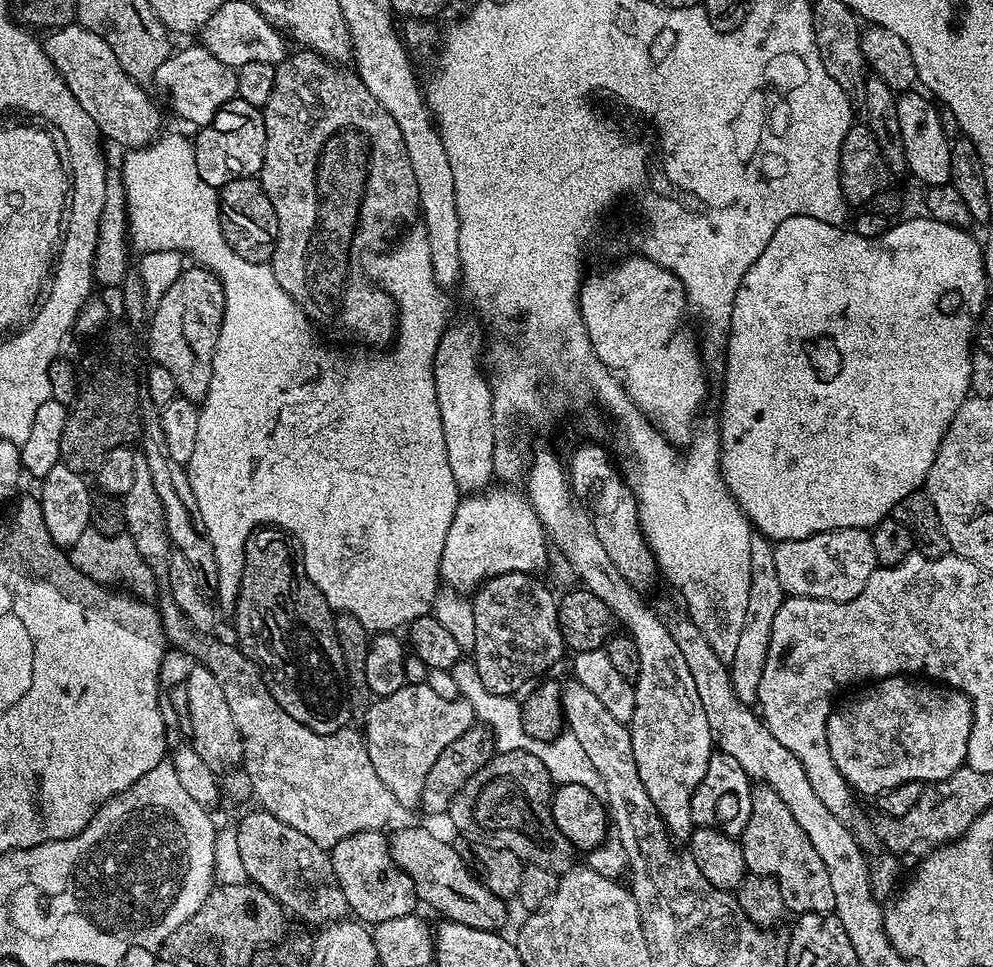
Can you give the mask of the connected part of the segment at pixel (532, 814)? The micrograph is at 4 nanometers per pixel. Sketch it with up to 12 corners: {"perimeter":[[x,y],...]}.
{"perimeter":[[534,754],[492,761],[447,815],[469,841],[563,874],[577,849],[552,820]]}

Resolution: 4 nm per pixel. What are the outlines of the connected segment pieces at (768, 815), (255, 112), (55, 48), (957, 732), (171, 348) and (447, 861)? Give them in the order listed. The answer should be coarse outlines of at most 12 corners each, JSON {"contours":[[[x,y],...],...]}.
{"contours":[[[753,787],[738,837],[792,914],[831,913],[830,874],[774,790]],[[223,104],[194,136],[202,182],[219,190],[259,173],[261,109]],[[75,22],[44,52],[96,131],[121,149],[161,135],[160,112]],[[908,674],[841,699],[830,758],[875,798],[965,767],[972,701]],[[207,268],[151,309],[148,352],[179,395],[203,401],[224,317]],[[391,833],[416,899],[453,920],[500,932],[509,905],[446,841]]]}

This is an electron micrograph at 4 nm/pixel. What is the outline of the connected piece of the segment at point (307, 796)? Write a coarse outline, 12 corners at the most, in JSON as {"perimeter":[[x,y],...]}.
{"perimeter":[[171,598],[164,639],[218,678],[259,807],[330,850],[398,812],[363,735],[290,718]]}

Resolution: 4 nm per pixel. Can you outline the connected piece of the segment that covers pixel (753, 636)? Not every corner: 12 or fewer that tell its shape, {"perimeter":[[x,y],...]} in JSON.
{"perimeter":[[773,541],[750,542],[750,598],[728,670],[757,703],[770,630],[785,599]]}

